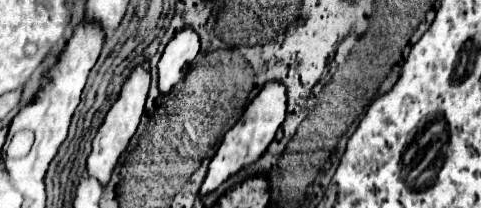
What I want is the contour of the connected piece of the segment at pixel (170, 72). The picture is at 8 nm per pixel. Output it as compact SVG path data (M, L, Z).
M185 27L171 37L159 61L161 93L169 93L171 87L185 77L197 53L199 53L199 35L193 29Z

